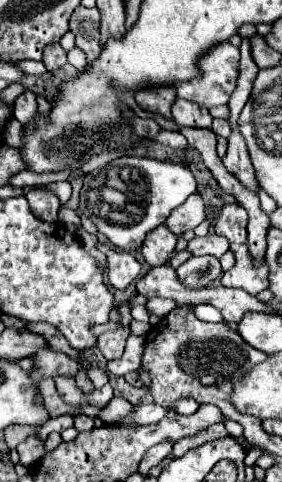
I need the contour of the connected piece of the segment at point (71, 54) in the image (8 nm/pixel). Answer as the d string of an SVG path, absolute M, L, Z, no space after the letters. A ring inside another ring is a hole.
M75 46L73 50L67 52L67 60L69 60L69 64L73 64L77 70L81 70L81 68L87 64L87 60L85 60L85 52L81 52L77 46Z

